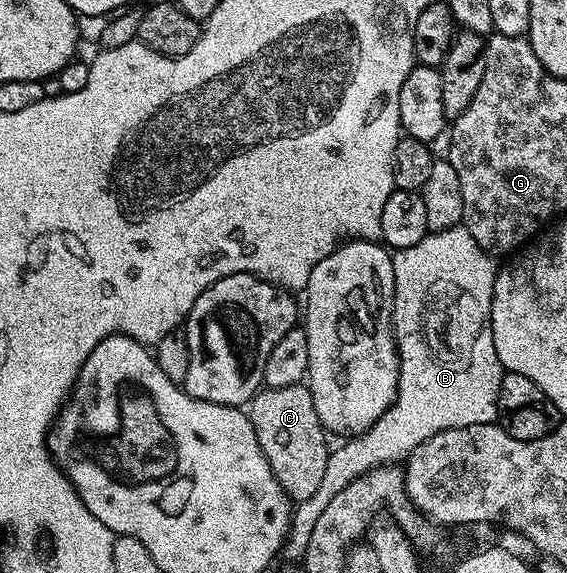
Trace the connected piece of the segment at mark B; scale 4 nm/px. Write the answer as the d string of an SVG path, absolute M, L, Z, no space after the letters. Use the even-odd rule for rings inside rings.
M462 225L458 227L451 227L448 230L430 232L416 245L409 247L398 248L393 254L393 275L394 275L394 333L395 343L399 355L399 375L398 375L398 393L394 399L393 405L389 407L374 422L370 429L361 435L348 438L341 447L335 446L328 452L325 463L325 474L321 480L321 486L313 493L313 497L309 497L303 503L298 504L291 512L291 529L287 532L287 543L293 541L302 541L302 543L309 543L309 537L313 537L313 525L317 525L317 520L320 519L321 513L325 513L331 501L341 490L345 489L346 485L352 484L365 472L371 471L375 467L388 466L396 464L401 460L407 458L408 455L421 443L421 441L428 440L429 437L435 436L445 429L464 428L465 425L477 425L493 423L498 420L499 414L499 395L500 383L504 377L504 369L500 365L500 359L496 355L496 350L492 347L491 337L491 305L493 295L493 285L496 281L496 273L498 266L494 264L494 259L488 252L484 251L482 247L477 245L477 241L473 240L473 235L469 233L467 227Z

